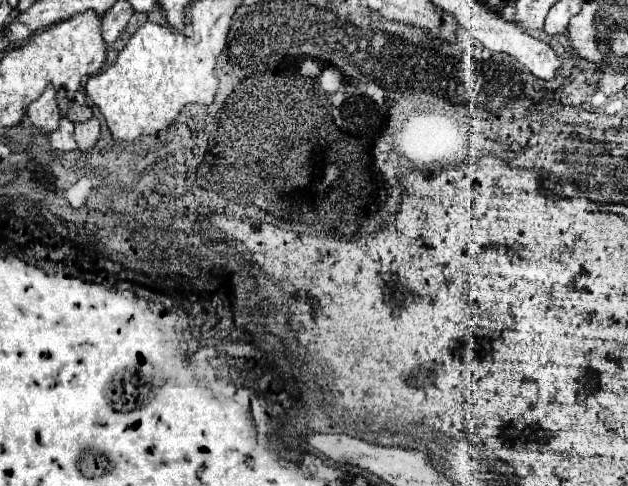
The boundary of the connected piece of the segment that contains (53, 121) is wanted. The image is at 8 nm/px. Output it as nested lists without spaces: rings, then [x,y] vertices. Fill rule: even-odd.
[[[49,84],[45,92],[29,104],[29,120],[39,130],[53,132],[53,128],[57,128],[59,124],[59,118],[61,118],[61,112],[55,100],[55,88],[53,84]]]

